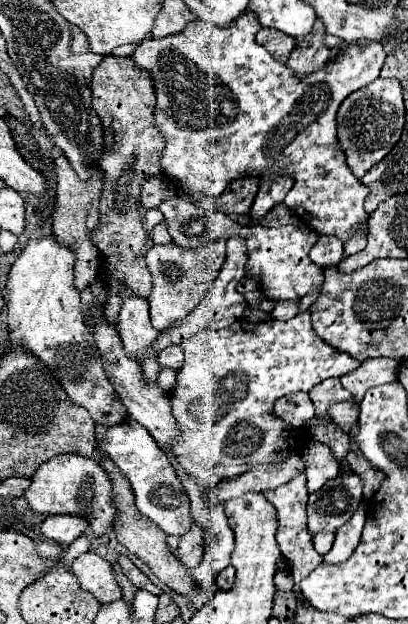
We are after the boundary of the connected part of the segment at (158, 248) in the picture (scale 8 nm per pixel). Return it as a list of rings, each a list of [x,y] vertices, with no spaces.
[[[214,240],[214,244],[202,244],[202,248],[178,248],[176,244],[154,244],[146,252],[146,262],[152,274],[152,292],[148,296],[150,318],[156,330],[164,330],[174,320],[186,318],[200,300],[210,292],[210,284],[218,278],[218,272],[226,258],[226,240]]]

